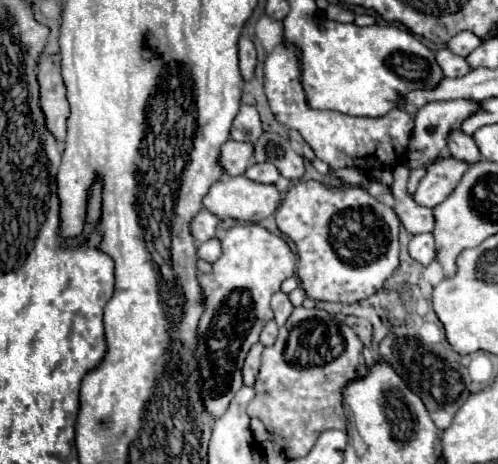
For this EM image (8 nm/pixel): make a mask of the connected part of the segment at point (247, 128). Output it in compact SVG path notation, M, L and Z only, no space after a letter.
M242 104L238 116L232 122L232 130L230 130L230 138L232 140L240 140L240 142L250 142L254 144L262 134L262 126L260 126L260 116L258 110L254 106Z

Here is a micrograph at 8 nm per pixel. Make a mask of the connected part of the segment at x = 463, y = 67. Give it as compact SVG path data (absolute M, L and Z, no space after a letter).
M448 48L438 50L436 60L438 60L440 68L444 70L446 78L458 78L458 76L464 76L464 74L468 74L472 70L470 64L462 56L454 56Z

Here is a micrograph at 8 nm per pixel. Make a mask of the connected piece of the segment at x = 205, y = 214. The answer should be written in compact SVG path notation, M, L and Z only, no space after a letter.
M200 210L192 222L190 222L190 232L194 236L194 240L200 244L200 242L206 242L210 238L214 238L214 228L220 220L216 216L212 216L212 212L208 210Z

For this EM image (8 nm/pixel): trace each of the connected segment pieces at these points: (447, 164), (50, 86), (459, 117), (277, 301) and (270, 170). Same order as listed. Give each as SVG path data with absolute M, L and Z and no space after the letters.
M440 158L428 166L426 176L420 180L414 194L414 202L424 208L434 208L448 198L458 186L468 164L460 164L456 158Z
M50 54L38 66L40 104L46 114L46 126L58 142L66 138L66 120L70 116L70 104L66 98L66 86L60 76L60 56Z
M438 100L438 102L428 102L424 104L418 114L416 114L416 126L414 126L414 134L406 152L406 166L408 168L420 168L420 166L428 166L434 158L442 156L446 152L446 144L448 144L448 136L454 130L460 130L462 122L476 114L480 110L480 102L474 100Z
M278 292L278 294L274 294L274 298L272 298L272 310L274 310L274 320L276 320L276 324L278 324L278 326L284 326L284 322L290 318L294 306L290 304L290 300L288 300L288 296L286 296L284 292Z
M252 164L248 170L246 170L246 176L254 182L260 182L260 184L276 184L278 178L280 178L280 172L276 170L274 164Z

